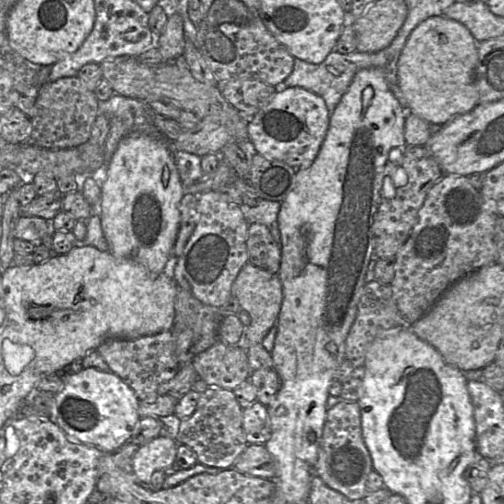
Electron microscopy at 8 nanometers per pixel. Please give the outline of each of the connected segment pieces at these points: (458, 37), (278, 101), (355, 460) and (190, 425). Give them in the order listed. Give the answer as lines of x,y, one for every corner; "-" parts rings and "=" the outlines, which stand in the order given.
445,15
422,21
410,34
398,60
398,82
408,112
428,124
445,125
479,104
475,80
478,45
466,26
=
288,87
275,93
264,108
249,118
247,130
256,153
268,160
282,161
295,169
303,169
317,157
329,122
330,113
321,96
302,87
=
340,401
326,413
316,474
331,489
360,503
367,493
367,478
372,470
372,459
362,436
360,407
357,402
=
208,387
201,393
194,413
179,422
175,441
185,444
196,454
199,463
220,469
232,468
248,443
243,431
243,408
232,390

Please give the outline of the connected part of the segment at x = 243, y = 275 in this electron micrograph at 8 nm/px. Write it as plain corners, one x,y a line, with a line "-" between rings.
247,262
233,282
232,295
237,298
241,308
251,318
250,324
245,327
238,342
238,345
247,351
251,346
262,343
270,328
277,323
283,300
282,284
278,274
270,273

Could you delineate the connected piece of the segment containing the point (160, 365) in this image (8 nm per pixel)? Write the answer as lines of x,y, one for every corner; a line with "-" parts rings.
172,330
136,339
108,339
96,351
108,364
109,369
134,391
140,401
144,402
151,403
159,396
165,395
171,387
171,380
180,368
175,354

